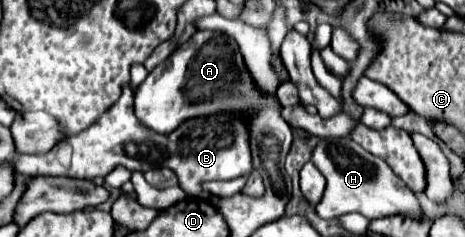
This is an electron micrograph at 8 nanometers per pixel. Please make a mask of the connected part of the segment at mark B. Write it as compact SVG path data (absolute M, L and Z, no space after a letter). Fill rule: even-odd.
M129 85L123 87L123 95L115 101L93 127L81 131L81 135L71 135L65 141L71 147L69 161L59 161L57 149L43 155L25 155L25 175L73 175L79 179L105 177L115 165L123 165L129 171L149 171L157 167L169 167L179 177L181 189L187 195L199 195L203 181L229 181L251 173L251 151L247 141L247 131L241 125L243 119L237 115L213 115L197 117L185 121L177 131L169 135L155 135L141 127L133 115L133 93Z

